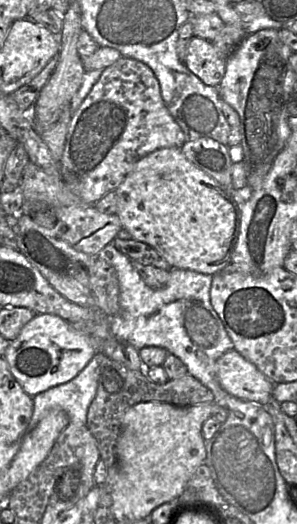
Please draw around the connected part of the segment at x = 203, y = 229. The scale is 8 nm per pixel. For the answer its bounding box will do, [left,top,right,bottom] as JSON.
[114,148,240,275]

